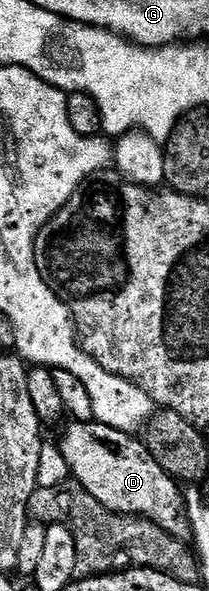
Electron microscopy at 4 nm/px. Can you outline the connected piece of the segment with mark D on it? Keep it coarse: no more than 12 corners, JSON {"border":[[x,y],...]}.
{"border":[[78,421],[62,457],[117,515],[184,520],[179,482],[125,432]]}

